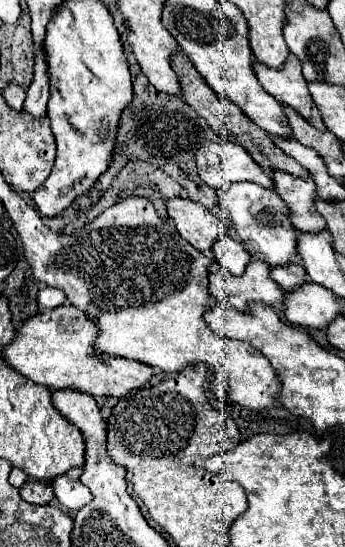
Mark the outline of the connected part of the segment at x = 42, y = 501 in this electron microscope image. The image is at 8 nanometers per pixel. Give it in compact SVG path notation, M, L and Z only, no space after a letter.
M28 480L24 484L24 488L20 488L20 496L24 502L28 504L38 504L38 506L46 506L52 502L54 492L52 488L44 486L40 480Z

